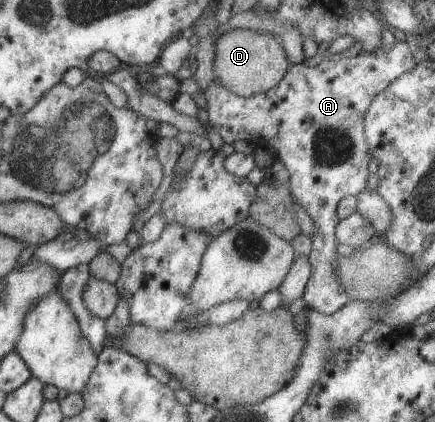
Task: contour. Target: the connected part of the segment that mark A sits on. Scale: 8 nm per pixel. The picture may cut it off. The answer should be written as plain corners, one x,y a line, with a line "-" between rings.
394,41
390,47
381,44
379,49
371,53
354,53
329,57
313,67
302,63
289,65
275,87
251,97
244,98
227,91
219,79
214,79
209,89
203,92
206,99
207,121
219,136
222,143
231,144
237,139
247,139
257,148
269,152
273,158
283,163
289,174
289,191
292,198
313,221
313,237
309,263
311,273
303,290
303,301
312,310
323,315
331,315
341,309
350,299
345,295
335,277
335,259
337,258
334,227
338,222
335,215
338,201
345,196
355,196
365,188
369,175
367,163
370,153
365,137
363,137
363,115
371,103
374,94
379,93
392,79
413,69
413,47
405,41

